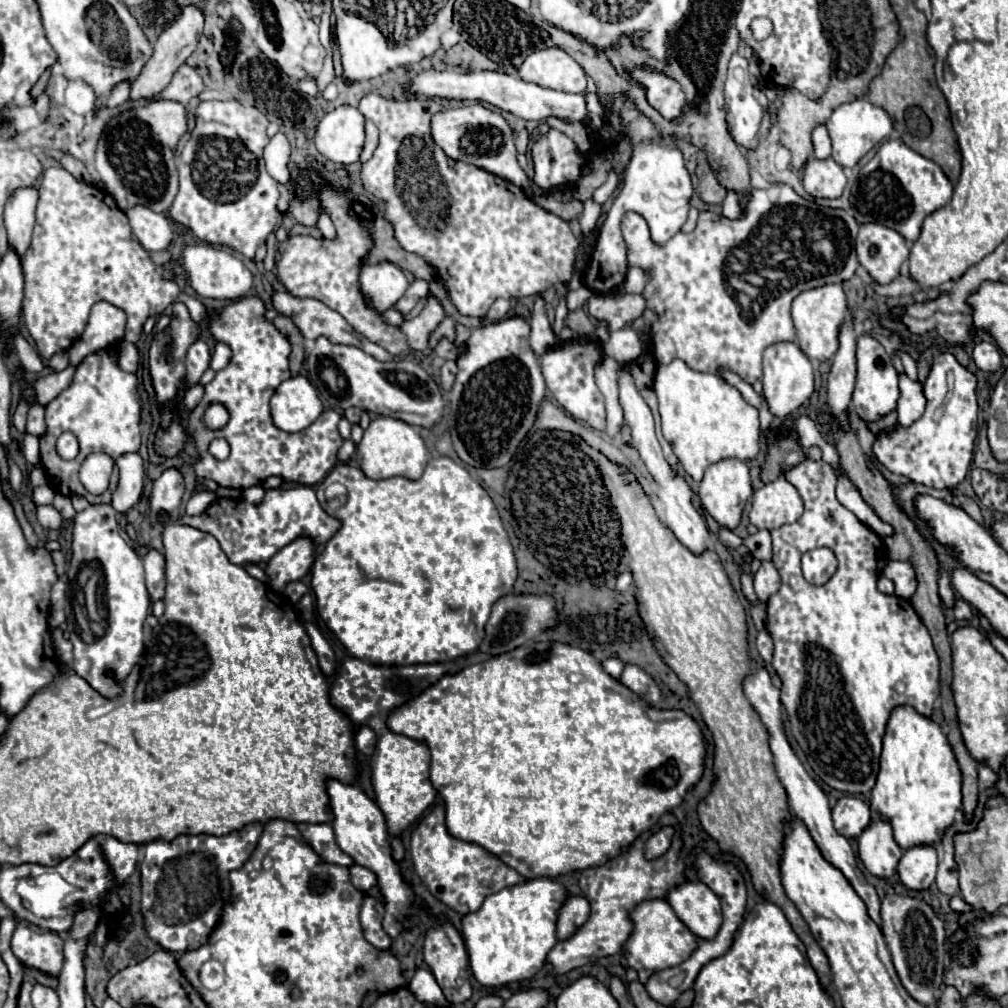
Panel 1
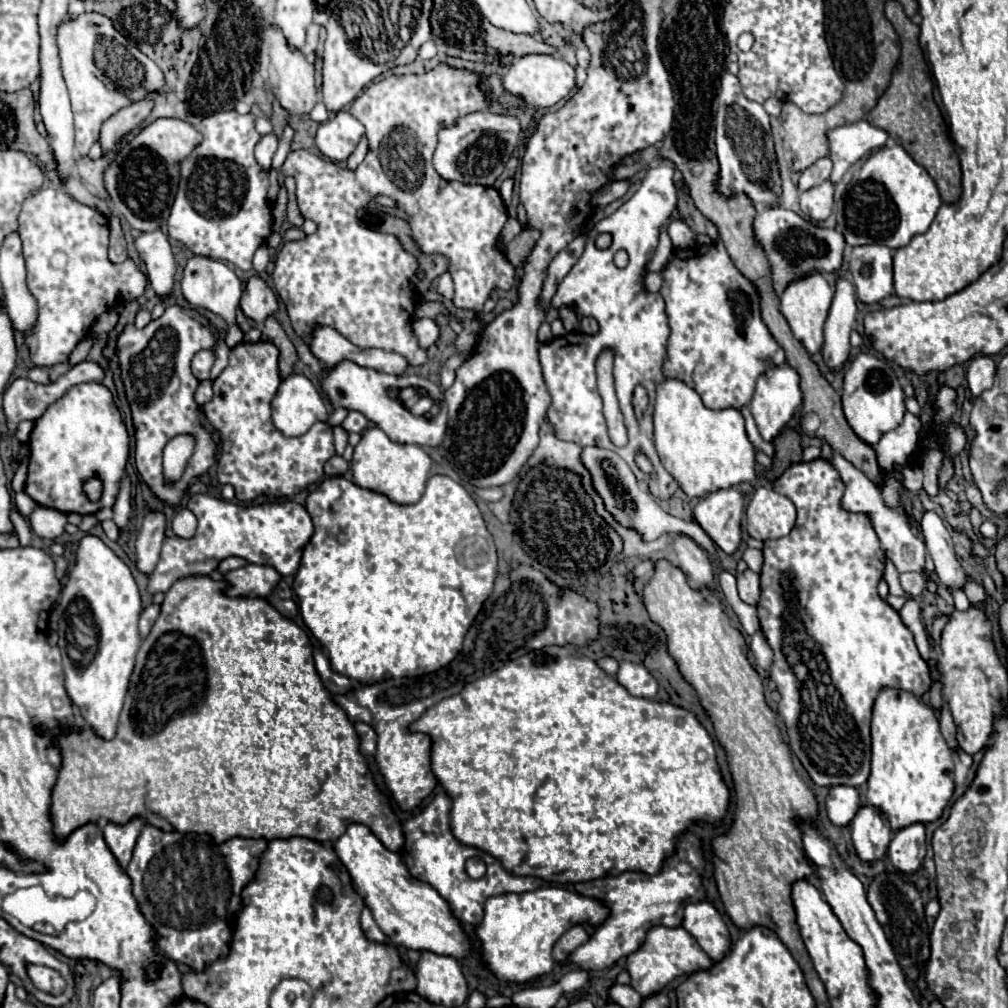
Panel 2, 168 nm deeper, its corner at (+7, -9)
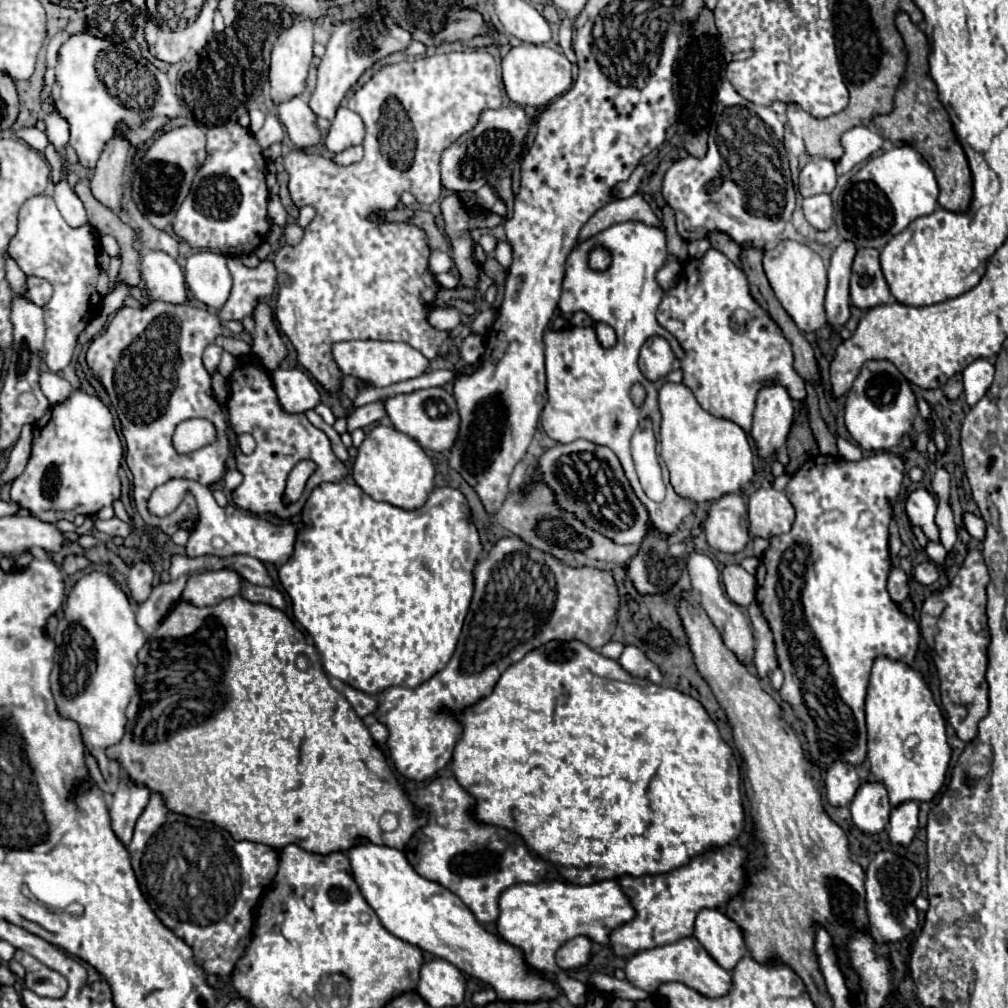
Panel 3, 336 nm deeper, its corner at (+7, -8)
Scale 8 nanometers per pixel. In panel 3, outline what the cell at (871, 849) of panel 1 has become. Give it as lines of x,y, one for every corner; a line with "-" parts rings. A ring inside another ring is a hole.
876,780
864,782
850,802
852,820
866,834
876,834
884,830
890,818
890,810
892,804
888,800
888,792
884,784

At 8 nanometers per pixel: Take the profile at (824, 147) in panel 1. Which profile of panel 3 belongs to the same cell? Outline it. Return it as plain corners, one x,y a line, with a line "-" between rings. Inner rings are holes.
812,158
802,170
798,190
802,196
830,194
836,186
836,168
828,158

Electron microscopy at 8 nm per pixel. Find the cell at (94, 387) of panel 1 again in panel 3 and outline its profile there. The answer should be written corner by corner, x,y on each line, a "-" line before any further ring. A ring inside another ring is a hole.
74,390
68,400
52,406
44,418
34,424
34,442
32,456
26,470
12,480
10,500
20,508
26,508
32,516
42,522
54,524
58,520
74,520
76,514
96,514
104,506
112,506
120,498
120,478
118,468
122,460
122,444
114,430
114,420
110,410
96,398
88,396
82,390

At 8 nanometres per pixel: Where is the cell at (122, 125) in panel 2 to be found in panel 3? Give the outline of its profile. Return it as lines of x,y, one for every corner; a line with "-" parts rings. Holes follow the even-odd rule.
114,138
110,144
106,144
90,182
94,198
112,212
120,210
122,182
128,178
128,160
128,144
122,138

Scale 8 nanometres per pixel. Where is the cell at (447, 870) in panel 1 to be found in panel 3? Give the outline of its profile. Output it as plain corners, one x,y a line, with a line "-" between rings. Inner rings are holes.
452,774
438,776
420,786
412,796
412,802
428,812
428,824
412,836
404,850
408,862
420,876
438,882
460,896
478,922
488,924
498,918
498,898
502,890
522,882
542,882
546,876
548,862
534,856
518,832
482,824
474,818
472,808
476,800

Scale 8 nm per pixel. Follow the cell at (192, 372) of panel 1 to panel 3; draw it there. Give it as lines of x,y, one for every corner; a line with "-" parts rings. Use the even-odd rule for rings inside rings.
210,344
206,350
204,350
204,366
210,374
218,372
218,366
220,366
220,358
222,358
222,348
216,346
216,344

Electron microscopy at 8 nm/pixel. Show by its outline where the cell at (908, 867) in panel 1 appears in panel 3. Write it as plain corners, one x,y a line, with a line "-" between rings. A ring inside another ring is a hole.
906,802
898,804
890,812
890,822
888,822
888,834
894,844
908,846
916,834
918,828
918,802

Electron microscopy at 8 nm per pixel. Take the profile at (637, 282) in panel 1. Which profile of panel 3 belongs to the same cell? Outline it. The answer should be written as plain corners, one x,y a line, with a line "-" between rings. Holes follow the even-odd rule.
636,192
630,198
622,198
622,200
612,200
608,206
600,208
580,230
580,240
590,238
592,234
598,234
602,230
606,230
612,224
618,222
628,222
628,220
640,220
644,224
654,224
660,226
660,220
654,216
650,204
644,200
642,192

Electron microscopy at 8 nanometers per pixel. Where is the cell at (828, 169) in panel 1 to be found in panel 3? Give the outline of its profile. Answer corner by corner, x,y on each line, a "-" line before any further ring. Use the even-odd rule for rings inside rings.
816,194
816,196
808,196
802,202
802,210
806,220
810,222
810,226
814,226
820,232
826,232
832,226
832,200
828,194

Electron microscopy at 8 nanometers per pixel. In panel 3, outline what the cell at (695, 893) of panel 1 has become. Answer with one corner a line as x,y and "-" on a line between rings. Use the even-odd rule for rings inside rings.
702,910
696,918
694,936
726,970
734,970
734,964
748,954
742,928
720,910

